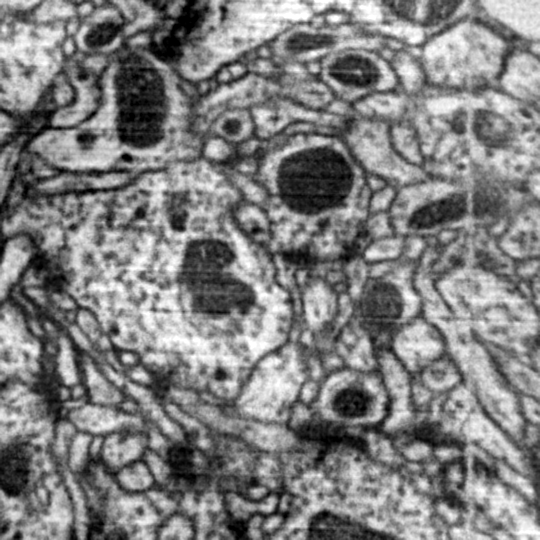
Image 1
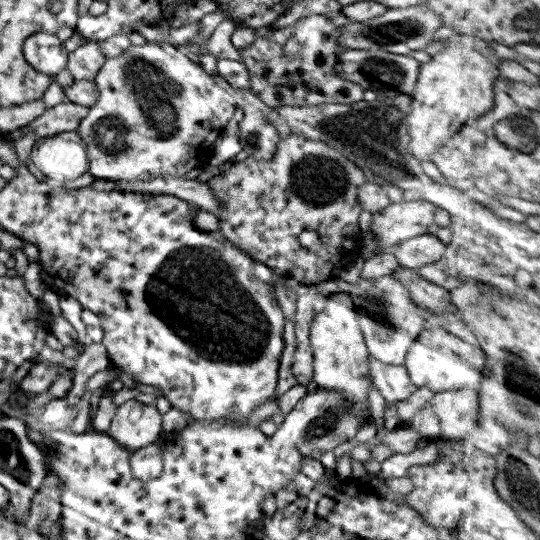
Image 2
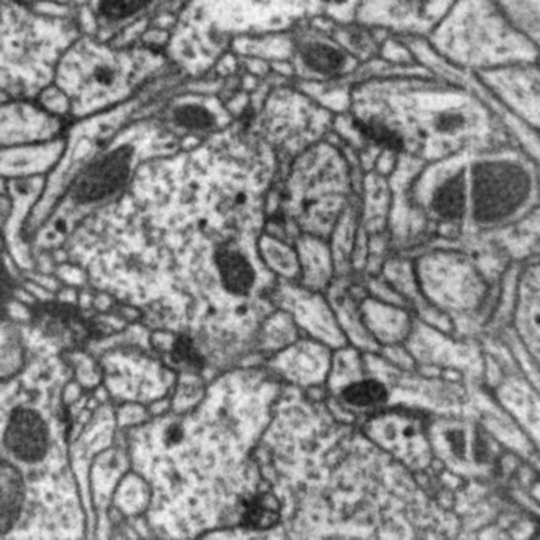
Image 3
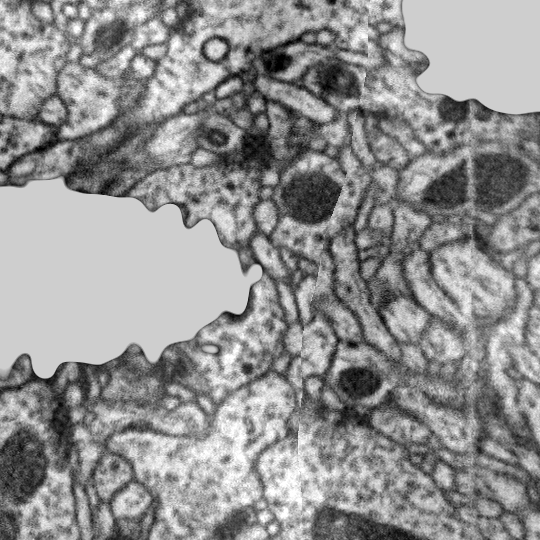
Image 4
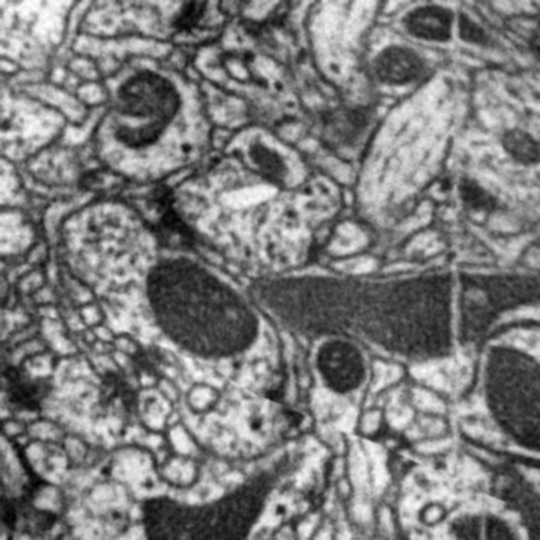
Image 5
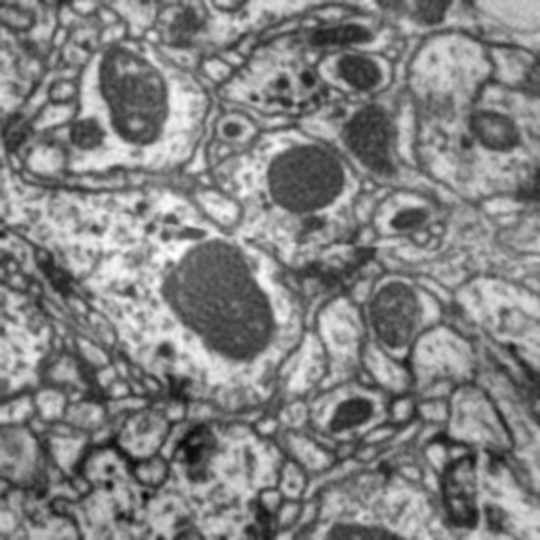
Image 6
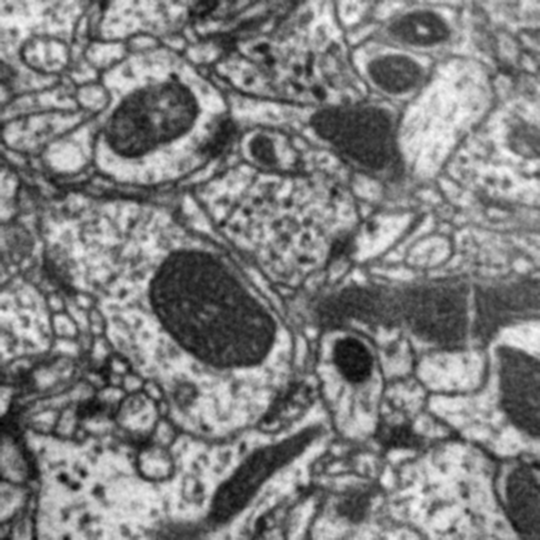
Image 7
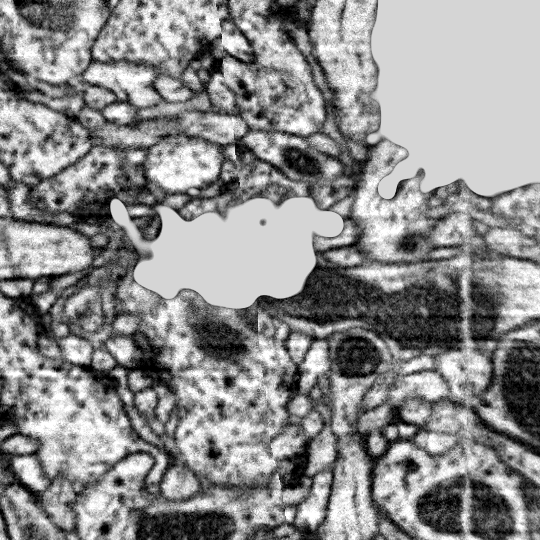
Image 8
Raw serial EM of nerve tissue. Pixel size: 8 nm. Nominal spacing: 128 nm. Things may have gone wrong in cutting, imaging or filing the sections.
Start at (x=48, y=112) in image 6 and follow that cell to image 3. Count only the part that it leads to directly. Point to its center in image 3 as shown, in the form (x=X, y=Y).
(x=95, y=76)

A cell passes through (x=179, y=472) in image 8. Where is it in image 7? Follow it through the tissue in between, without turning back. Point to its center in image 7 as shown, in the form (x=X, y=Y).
(x=155, y=463)

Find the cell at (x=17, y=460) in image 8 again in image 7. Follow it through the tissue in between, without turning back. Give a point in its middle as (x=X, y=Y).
(x=196, y=531)

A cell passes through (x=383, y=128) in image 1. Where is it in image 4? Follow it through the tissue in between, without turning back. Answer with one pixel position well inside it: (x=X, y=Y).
(x=386, y=150)

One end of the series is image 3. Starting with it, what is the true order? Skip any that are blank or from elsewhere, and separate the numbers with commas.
3, 4, 1, 6, 2, 7, 5, 8

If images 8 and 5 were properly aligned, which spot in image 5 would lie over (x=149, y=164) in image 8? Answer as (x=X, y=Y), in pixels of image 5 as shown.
(x=132, y=144)

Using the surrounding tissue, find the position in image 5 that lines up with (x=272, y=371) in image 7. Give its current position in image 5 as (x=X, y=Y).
(x=258, y=366)

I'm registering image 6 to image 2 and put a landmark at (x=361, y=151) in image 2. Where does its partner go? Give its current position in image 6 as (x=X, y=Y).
(x=349, y=150)

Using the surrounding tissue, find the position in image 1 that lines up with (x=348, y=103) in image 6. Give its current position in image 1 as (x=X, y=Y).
(x=360, y=104)

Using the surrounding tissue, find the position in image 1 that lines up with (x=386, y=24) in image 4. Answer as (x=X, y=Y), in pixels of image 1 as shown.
(x=385, y=39)

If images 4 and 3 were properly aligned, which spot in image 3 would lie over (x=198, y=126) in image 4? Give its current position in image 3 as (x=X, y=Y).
(x=199, y=111)

